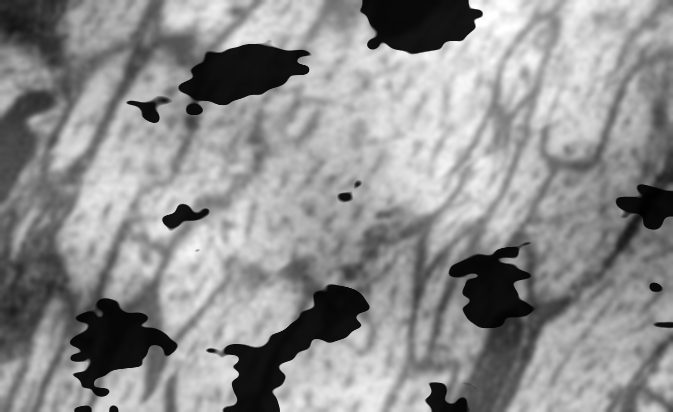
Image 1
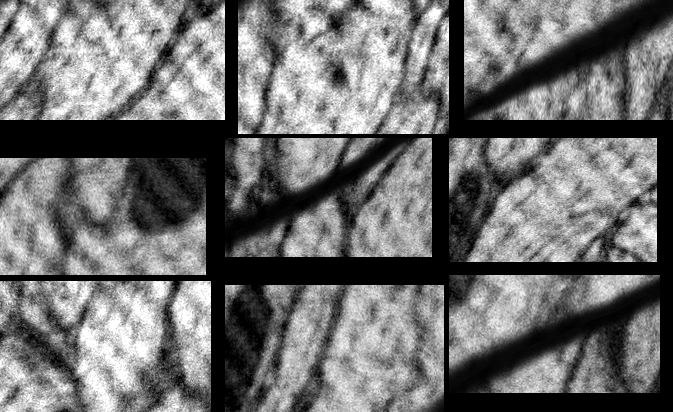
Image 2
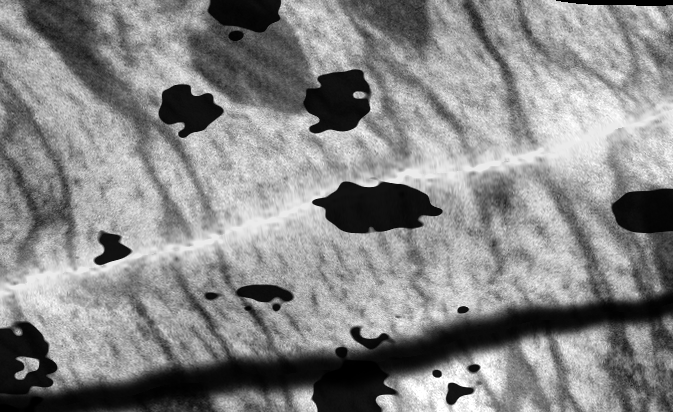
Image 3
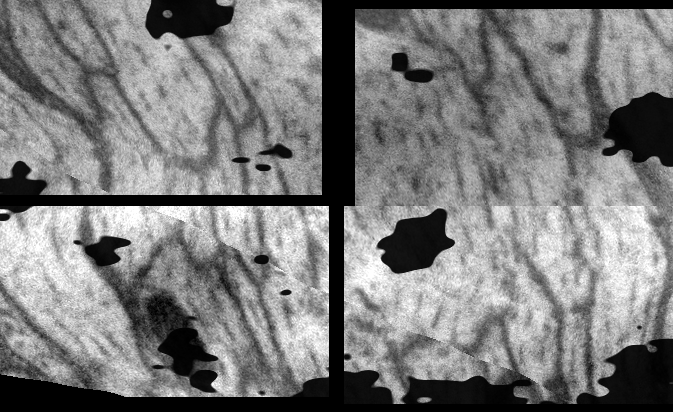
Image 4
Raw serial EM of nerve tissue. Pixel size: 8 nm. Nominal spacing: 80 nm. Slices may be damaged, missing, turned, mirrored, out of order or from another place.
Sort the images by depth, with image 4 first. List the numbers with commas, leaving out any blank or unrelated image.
4, 3, 2, 1

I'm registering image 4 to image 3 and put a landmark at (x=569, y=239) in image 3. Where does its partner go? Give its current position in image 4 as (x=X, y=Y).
(x=638, y=177)

